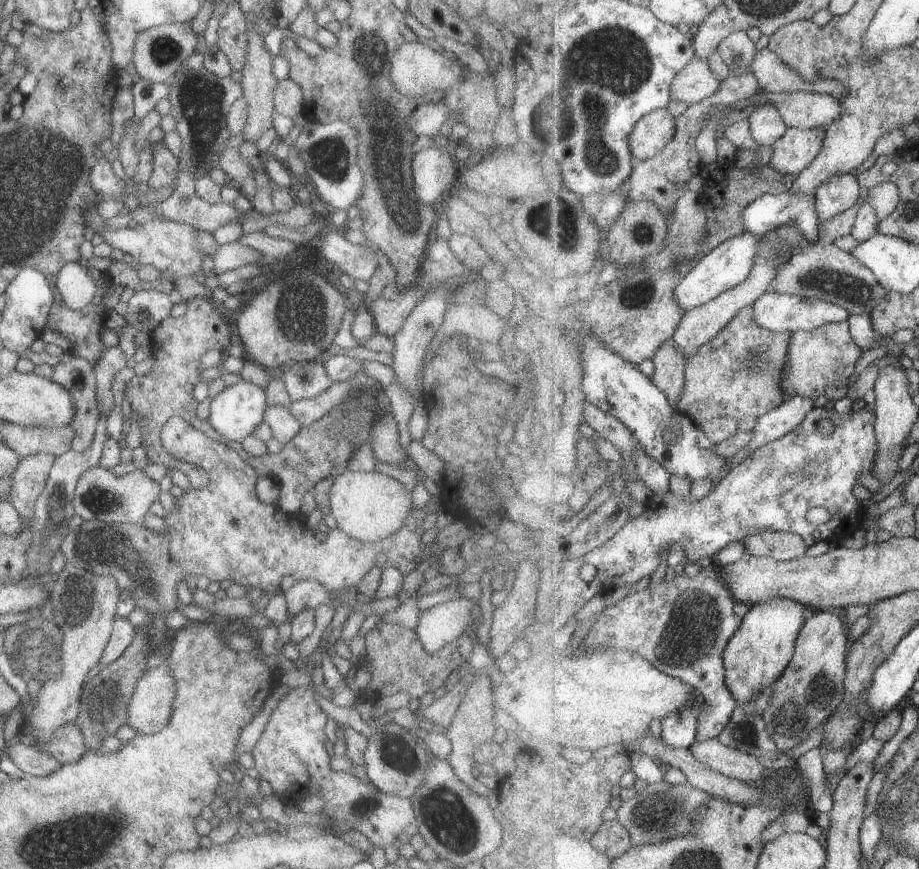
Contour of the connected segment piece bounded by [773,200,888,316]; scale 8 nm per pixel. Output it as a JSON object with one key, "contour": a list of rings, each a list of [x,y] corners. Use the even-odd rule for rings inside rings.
{"contour":[[[857,201],[855,206],[851,206],[849,210],[839,213],[837,216],[829,220],[820,222],[820,238],[817,243],[813,244],[809,249],[806,249],[799,254],[796,254],[781,270],[773,282],[773,291],[778,293],[787,293],[788,295],[802,296],[811,300],[824,300],[832,302],[846,308],[850,314],[868,314],[872,312],[885,300],[888,290],[879,282],[876,274],[853,254],[841,250],[835,241],[839,237],[851,235],[855,228],[855,221],[860,206],[865,202]]]}

